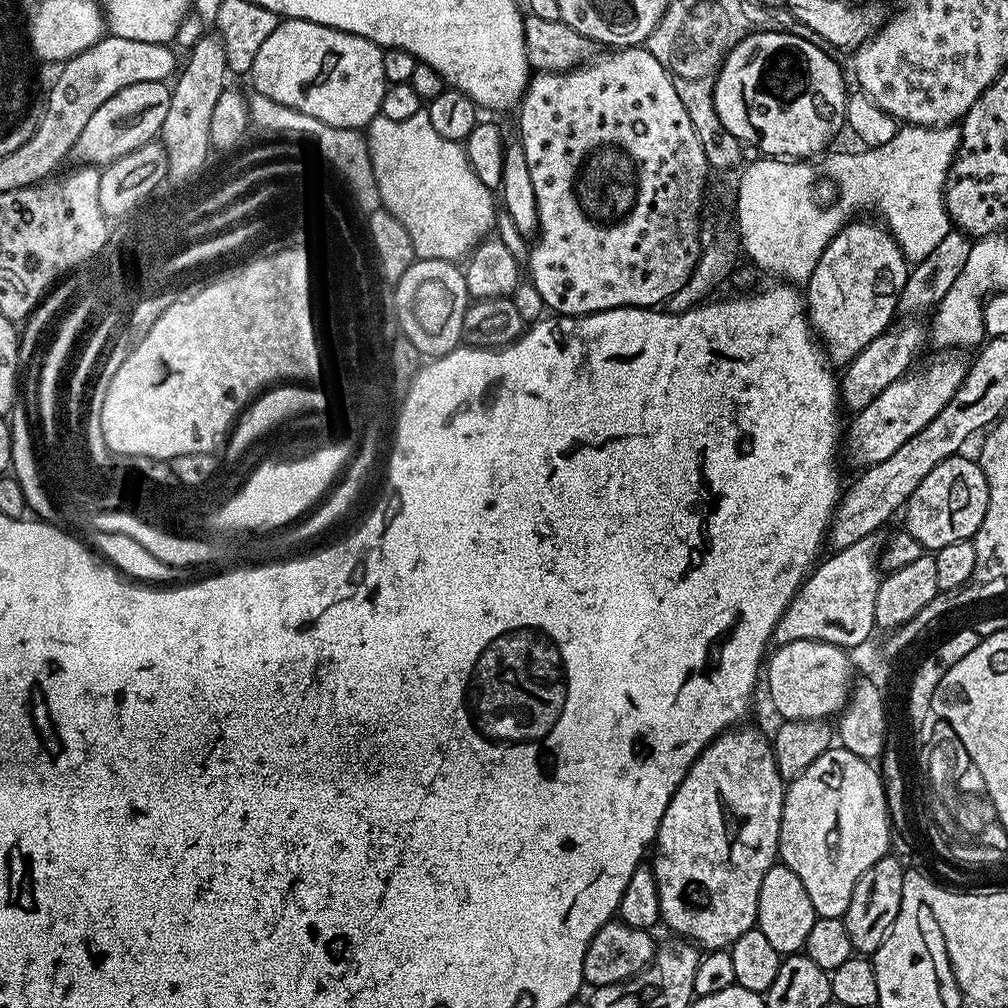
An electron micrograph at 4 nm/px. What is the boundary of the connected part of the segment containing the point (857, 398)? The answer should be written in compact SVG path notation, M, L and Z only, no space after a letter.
M916 322L900 323L893 323L881 336L874 338L874 342L863 348L852 359L851 364L843 369L844 376L842 372L842 381L838 387L843 407L847 411L849 408L849 413L861 412L866 406L870 406L870 402L874 402L874 398L878 398L878 394L882 394L882 390L886 390L886 386L890 386L890 382L904 379L911 369L908 367L915 362L916 355L923 350L924 343L926 345L929 343L930 332L925 325L923 328L920 324L912 324Z

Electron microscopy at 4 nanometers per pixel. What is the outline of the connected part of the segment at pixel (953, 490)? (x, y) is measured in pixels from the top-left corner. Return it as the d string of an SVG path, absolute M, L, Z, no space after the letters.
M957 454L946 458L946 462L938 462L938 466L922 478L918 490L914 490L903 509L903 527L920 543L921 549L935 550L950 546L950 542L972 540L989 506L988 483L979 463Z

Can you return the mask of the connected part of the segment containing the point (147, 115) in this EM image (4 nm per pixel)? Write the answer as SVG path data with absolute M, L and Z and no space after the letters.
M134 82L134 86L118 90L114 98L102 102L102 106L90 114L90 122L86 122L86 130L82 130L74 149L74 156L80 159L77 161L88 166L105 166L138 150L143 144L155 141L171 97L172 89L165 82Z

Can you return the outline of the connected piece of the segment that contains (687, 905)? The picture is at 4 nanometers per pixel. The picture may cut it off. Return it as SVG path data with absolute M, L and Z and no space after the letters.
M736 726L717 736L711 744L705 748L699 758L692 763L684 781L674 790L674 798L670 798L670 806L666 806L666 814L662 814L662 822L656 831L654 841L654 853L656 857L650 861L650 867L654 878L657 880L658 902L660 903L660 920L669 928L669 933L683 938L704 950L728 950L734 941L742 934L756 927L756 915L758 914L758 892L762 890L762 878L766 878L766 870L777 863L780 851L780 823L782 822L782 806L786 781L778 774L778 766L774 758L771 739L763 736L756 728L744 728Z

